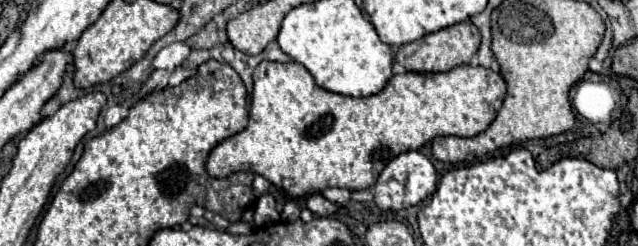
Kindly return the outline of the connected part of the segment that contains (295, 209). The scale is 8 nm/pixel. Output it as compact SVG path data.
M287 201L282 212L281 221L282 222L294 222L299 219L300 209L294 201Z

